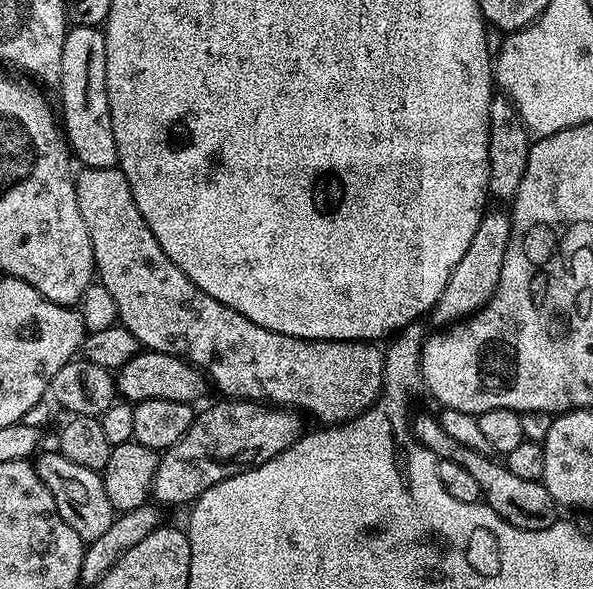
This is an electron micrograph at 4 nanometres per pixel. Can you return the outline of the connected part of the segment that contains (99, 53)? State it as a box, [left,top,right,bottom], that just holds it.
[59,26,119,168]

